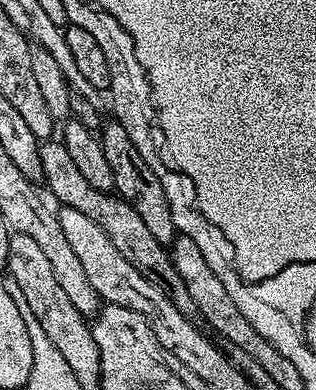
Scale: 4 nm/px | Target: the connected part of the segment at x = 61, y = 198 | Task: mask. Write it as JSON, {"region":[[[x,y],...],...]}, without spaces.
{"region":[[[62,141],[44,142],[39,152],[43,165],[43,179],[48,189],[55,194],[56,204],[77,209],[77,213],[85,213],[85,217],[99,224],[121,253],[121,257],[125,257],[152,285],[166,292],[177,310],[189,317],[194,316],[195,302],[185,286],[185,281],[182,281],[181,275],[177,273],[166,246],[153,237],[153,233],[146,228],[145,221],[134,212],[133,207],[118,195],[97,190],[93,185],[89,185],[89,181],[85,181],[85,176],[77,169],[73,157],[69,157],[69,149],[65,149]]]}

